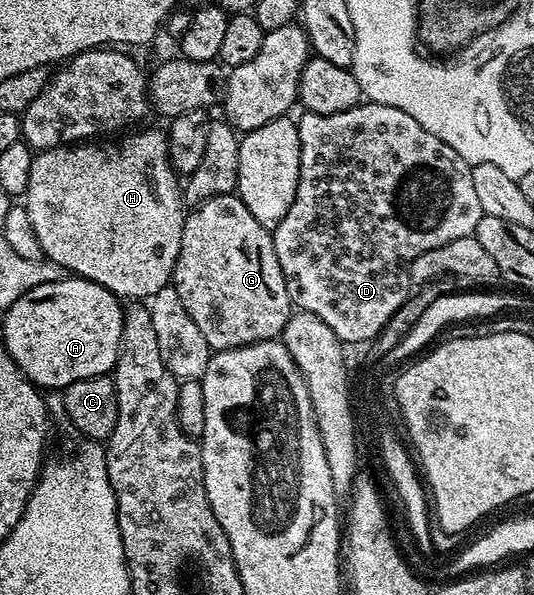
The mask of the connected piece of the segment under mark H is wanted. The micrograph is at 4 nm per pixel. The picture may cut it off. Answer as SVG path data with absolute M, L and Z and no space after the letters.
M140 130L121 136L126 138L86 140L34 153L31 180L27 180L23 195L42 255L69 268L73 276L91 280L122 300L147 300L159 288L170 285L187 213L179 175L168 156L166 131Z

